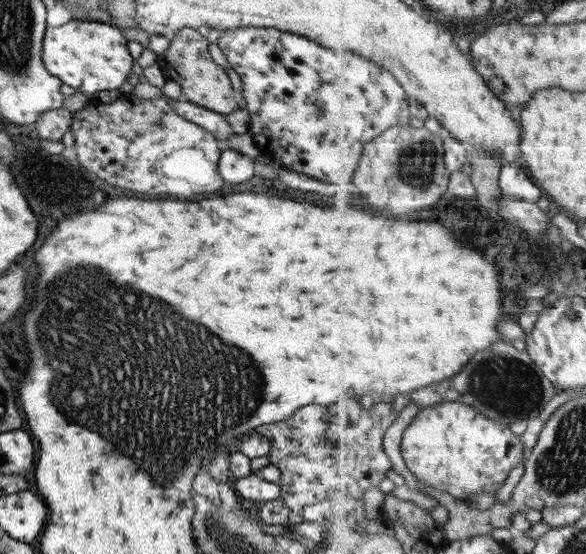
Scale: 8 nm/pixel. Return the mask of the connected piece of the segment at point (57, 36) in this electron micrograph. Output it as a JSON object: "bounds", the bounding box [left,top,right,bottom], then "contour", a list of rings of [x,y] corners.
{"bounds":[42,19,134,94],"contour":[[[74,19],[59,27],[46,27],[42,37],[43,68],[81,94],[117,90],[131,73],[134,61],[127,53],[125,37],[111,24]]]}

